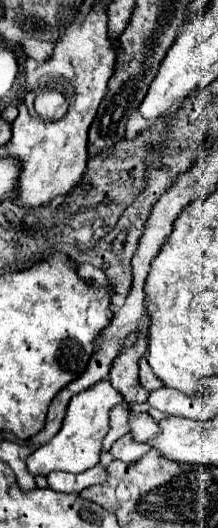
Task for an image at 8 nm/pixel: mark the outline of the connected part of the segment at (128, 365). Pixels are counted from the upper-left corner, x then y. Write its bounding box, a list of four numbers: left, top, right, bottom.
[110,336,148,404]

